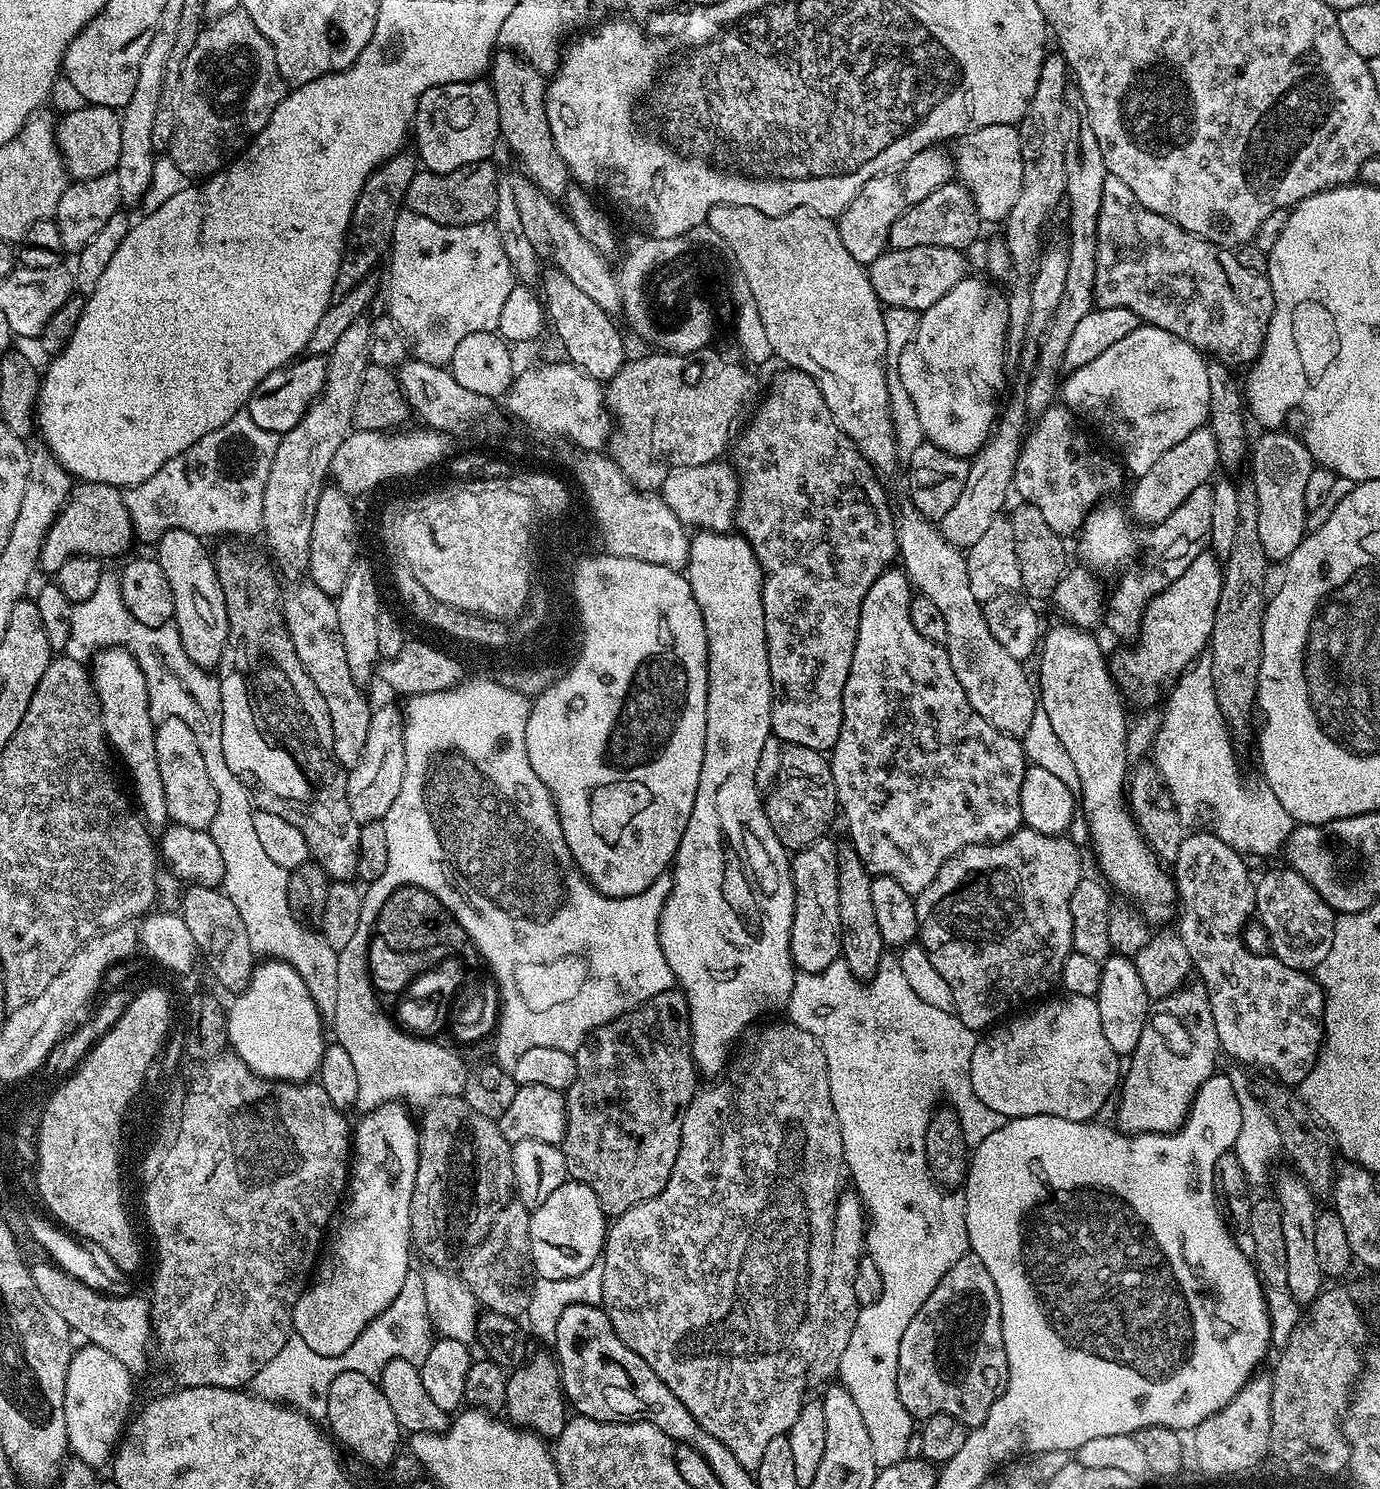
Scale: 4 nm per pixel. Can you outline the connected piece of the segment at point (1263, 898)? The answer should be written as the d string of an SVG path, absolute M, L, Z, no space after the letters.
M1281 866L1255 881L1254 912L1270 934L1271 955L1277 956L1286 966L1311 973L1322 962L1322 958L1326 958L1334 942L1338 913L1295 868Z

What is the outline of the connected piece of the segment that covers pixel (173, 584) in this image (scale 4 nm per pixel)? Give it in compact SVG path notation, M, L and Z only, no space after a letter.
M169 528L167 532L160 533L155 544L154 559L162 566L166 582L170 582L170 594L174 602L172 620L182 638L182 650L186 650L190 662L199 668L215 669L215 664L223 656L225 659L228 648L228 611L212 561L212 552L201 537L181 528Z

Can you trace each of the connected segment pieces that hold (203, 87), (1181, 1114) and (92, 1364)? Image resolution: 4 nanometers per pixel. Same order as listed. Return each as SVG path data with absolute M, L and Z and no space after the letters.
M238 7L230 14L222 14L222 18L205 23L182 70L182 106L178 114L178 130L172 139L170 157L186 177L213 176L248 147L248 142L263 130L266 122L270 122L270 114L274 114L285 95L286 85L280 77L274 46L270 46L262 30L254 26L250 14Z
M1189 982L1174 994L1155 1001L1118 1088L1120 1101L1116 1104L1115 1123L1119 1131L1137 1136L1143 1132L1175 1132L1181 1128L1198 1090L1217 1071L1220 1055L1218 1030L1214 1030L1214 1014L1210 1014L1204 984Z
M85 1343L82 1347L84 1348L77 1347L73 1351L72 1361L66 1374L66 1398L64 1399L64 1405L66 1406L66 1434L68 1435L68 1447L71 1455L75 1459L82 1461L83 1464L88 1464L92 1468L100 1470L103 1469L103 1464L105 1467L111 1461L122 1439L126 1421L133 1411L132 1380L134 1380L134 1376L126 1366L122 1366L122 1362L118 1362L118 1358L114 1358L106 1350L102 1350L90 1343Z

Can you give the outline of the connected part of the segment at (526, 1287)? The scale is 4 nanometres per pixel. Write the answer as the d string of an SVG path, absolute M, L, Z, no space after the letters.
M509 1200L494 1218L486 1238L464 1257L464 1269L459 1269L458 1275L464 1286L472 1291L481 1309L511 1318L525 1315L531 1296L530 1277L534 1272L530 1250L531 1217L530 1209L521 1200Z

